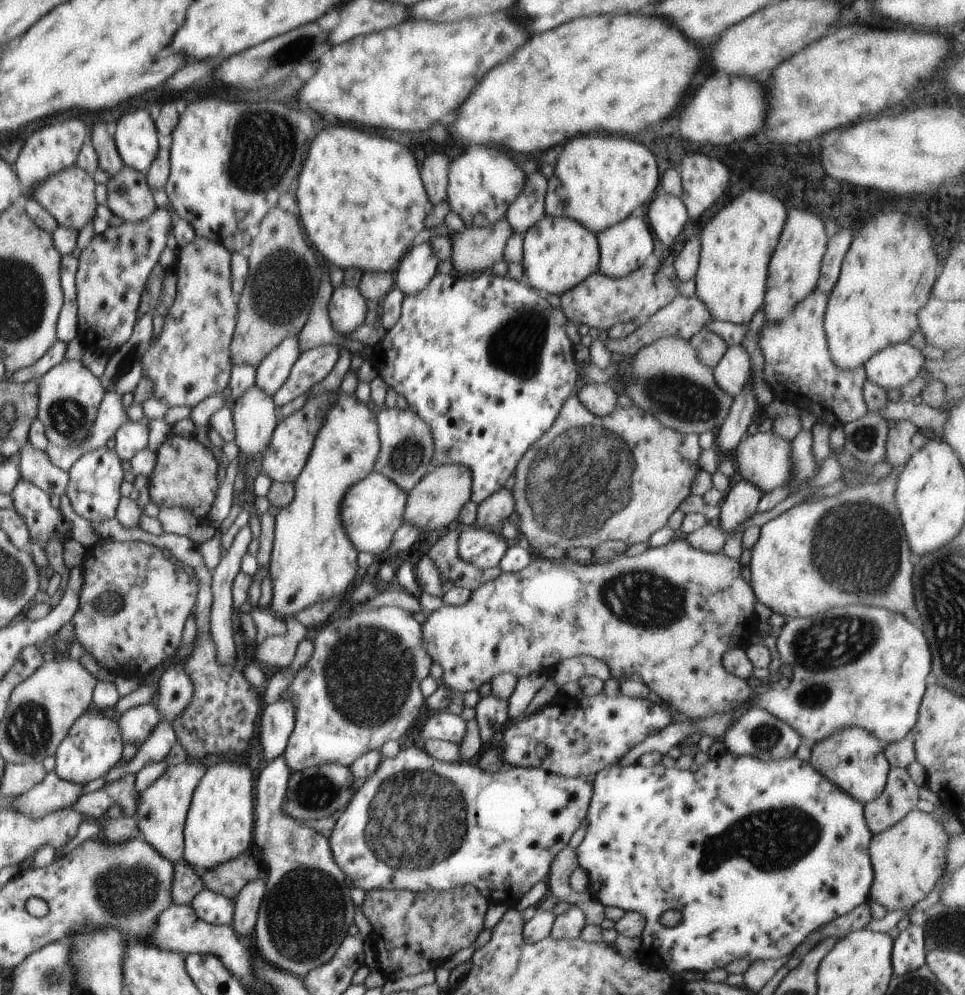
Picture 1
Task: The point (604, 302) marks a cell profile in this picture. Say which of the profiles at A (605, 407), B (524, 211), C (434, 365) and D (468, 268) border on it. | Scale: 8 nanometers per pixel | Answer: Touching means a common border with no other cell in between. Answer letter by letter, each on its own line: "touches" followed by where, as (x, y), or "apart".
A: apart
B: apart
C: touches (564, 314)
D: apart

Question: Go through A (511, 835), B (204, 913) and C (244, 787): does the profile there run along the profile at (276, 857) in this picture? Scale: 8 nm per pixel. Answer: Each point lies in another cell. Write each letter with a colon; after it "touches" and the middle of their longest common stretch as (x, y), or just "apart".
A: touches (335, 860)
B: apart
C: touches (252, 831)

